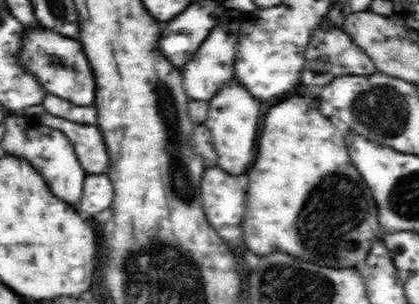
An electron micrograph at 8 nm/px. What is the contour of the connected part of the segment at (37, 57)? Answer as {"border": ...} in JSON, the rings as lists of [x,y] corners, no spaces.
{"border":[[[42,26],[25,27],[23,46],[18,52],[20,64],[36,76],[46,95],[52,94],[78,106],[88,106],[95,102],[95,74],[83,53],[83,46],[76,39],[70,39]]]}

